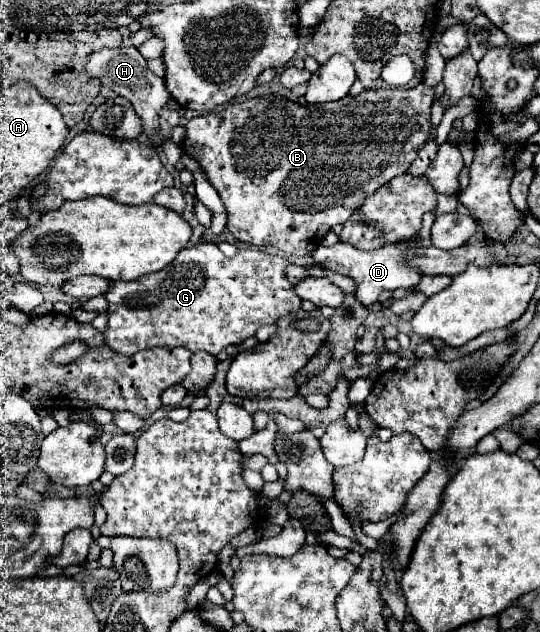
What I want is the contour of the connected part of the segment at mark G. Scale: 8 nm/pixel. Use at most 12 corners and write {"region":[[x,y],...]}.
{"region":[[214,243],[106,291],[106,345],[218,355],[300,309],[288,259]]}

